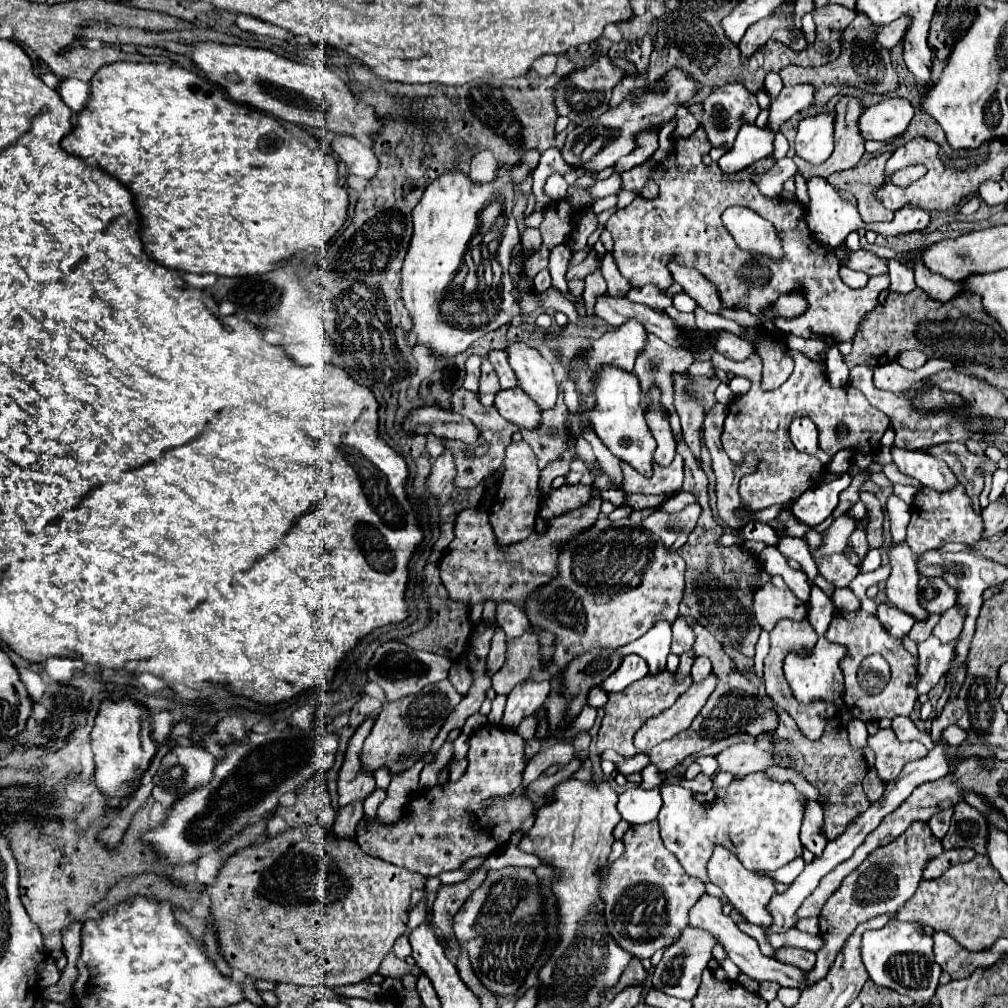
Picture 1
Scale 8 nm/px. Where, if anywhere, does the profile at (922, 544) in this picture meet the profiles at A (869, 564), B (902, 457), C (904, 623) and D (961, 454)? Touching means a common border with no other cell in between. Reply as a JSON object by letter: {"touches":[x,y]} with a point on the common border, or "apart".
{"A":"apart","B":{"touches":[921,482]},"C":"apart","D":{"touches":[967,495]}}

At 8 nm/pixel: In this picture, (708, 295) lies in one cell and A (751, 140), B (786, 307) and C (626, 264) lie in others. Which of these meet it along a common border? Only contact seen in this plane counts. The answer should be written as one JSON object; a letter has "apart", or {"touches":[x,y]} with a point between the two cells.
{"A":"apart","B":"apart","C":{"touches":[697,271]}}

